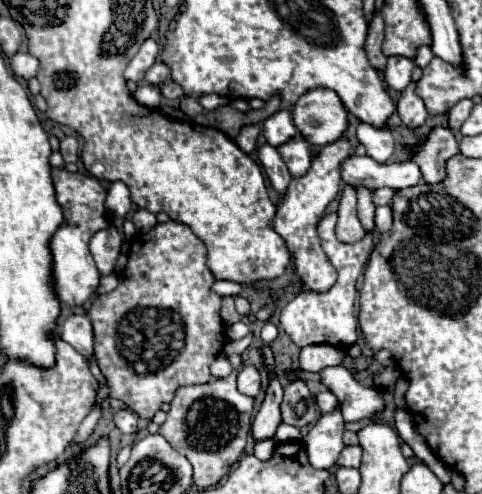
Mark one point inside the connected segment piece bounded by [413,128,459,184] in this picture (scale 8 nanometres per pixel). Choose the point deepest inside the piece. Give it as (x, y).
(440, 145)

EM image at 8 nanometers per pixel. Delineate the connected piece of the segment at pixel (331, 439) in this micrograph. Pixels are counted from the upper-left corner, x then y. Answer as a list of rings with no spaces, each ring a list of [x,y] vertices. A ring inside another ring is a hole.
[[[341,408],[321,414],[315,426],[303,436],[301,444],[307,452],[309,464],[317,470],[329,470],[337,464],[341,450],[345,448],[341,436],[345,430],[345,420],[341,416]]]

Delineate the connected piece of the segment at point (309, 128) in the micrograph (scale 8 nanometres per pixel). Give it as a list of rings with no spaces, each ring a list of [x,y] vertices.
[[[327,88],[305,92],[291,110],[297,132],[311,146],[325,146],[343,138],[349,126],[347,116],[349,112],[345,110],[341,98]]]

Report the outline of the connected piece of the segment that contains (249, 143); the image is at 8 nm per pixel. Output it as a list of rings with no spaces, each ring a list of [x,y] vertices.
[[[249,124],[249,126],[243,126],[239,136],[235,138],[235,144],[243,150],[243,152],[253,152],[255,146],[257,146],[257,136],[261,134],[261,126],[259,124]]]

